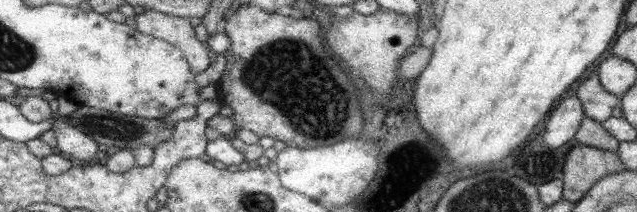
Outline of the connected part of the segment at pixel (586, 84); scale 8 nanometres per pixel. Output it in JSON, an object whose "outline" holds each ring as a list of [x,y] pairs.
{"outline":[[[596,73],[576,85],[573,91],[583,107],[584,114],[593,121],[605,122],[608,117],[611,117],[613,108],[619,107],[620,99],[601,87]]]}

